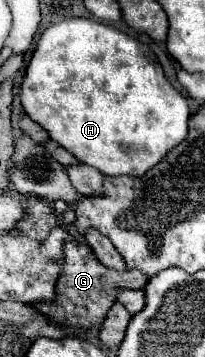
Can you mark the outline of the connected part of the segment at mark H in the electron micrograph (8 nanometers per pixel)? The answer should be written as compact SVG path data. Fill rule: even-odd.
M85 17L63 19L43 31L21 83L21 105L25 113L39 123L55 143L75 155L79 163L113 177L145 175L187 135L189 105L167 81L151 47L111 25Z

